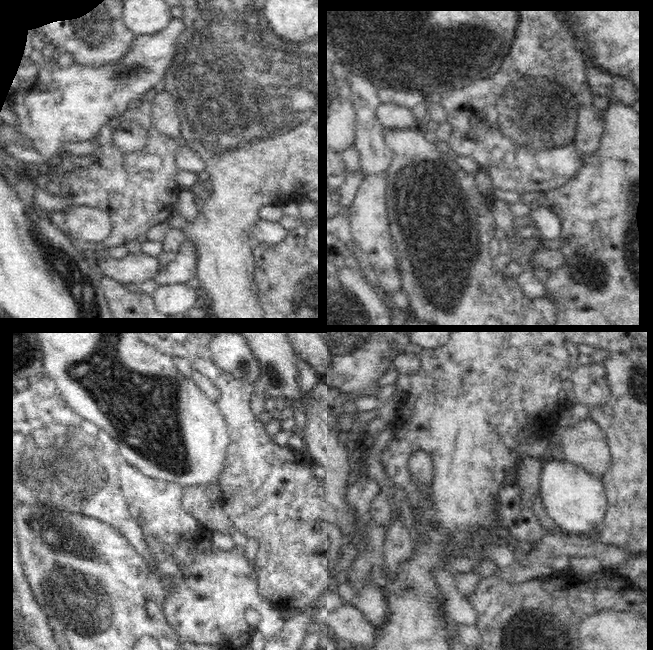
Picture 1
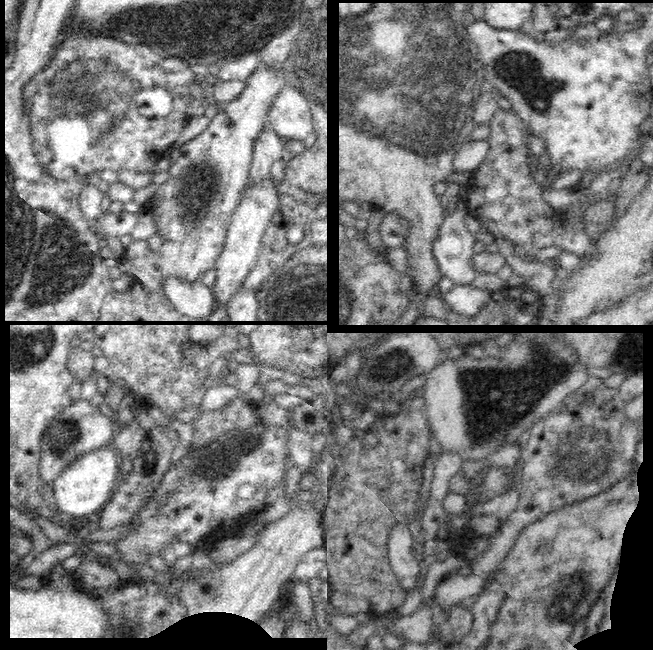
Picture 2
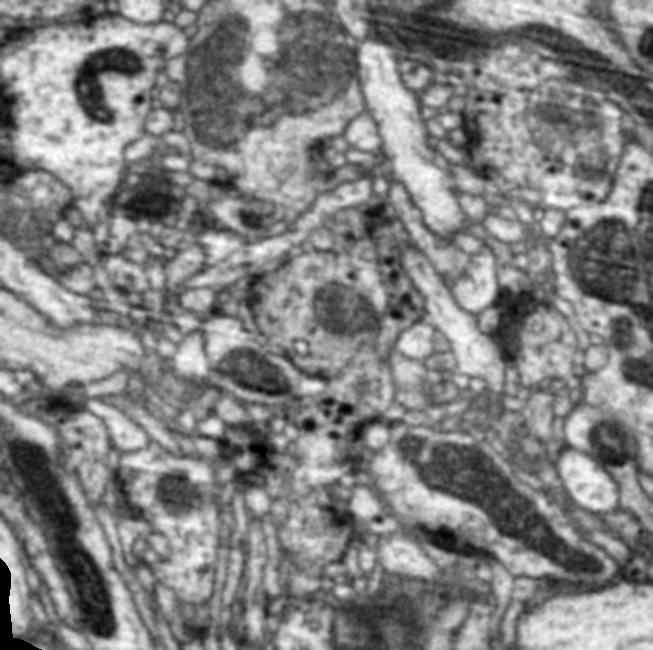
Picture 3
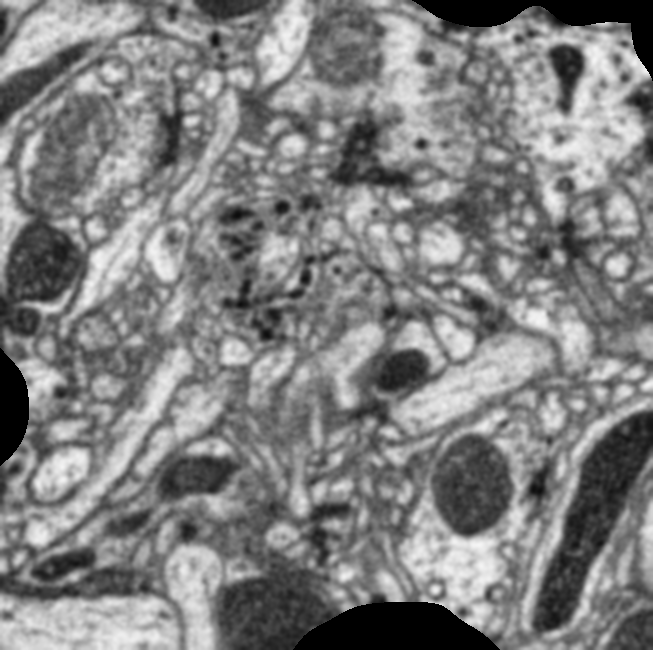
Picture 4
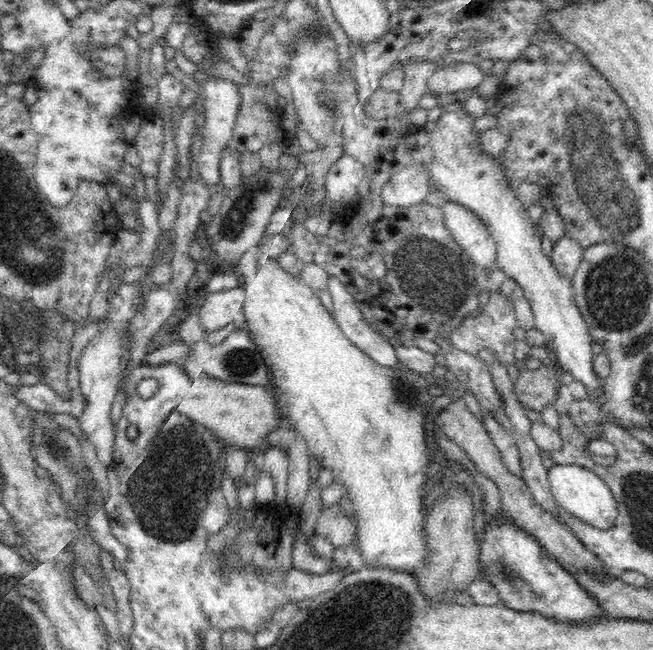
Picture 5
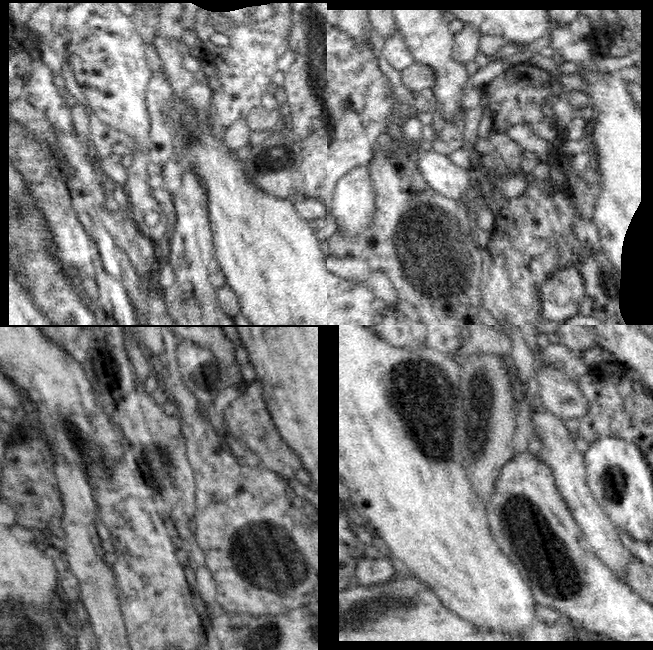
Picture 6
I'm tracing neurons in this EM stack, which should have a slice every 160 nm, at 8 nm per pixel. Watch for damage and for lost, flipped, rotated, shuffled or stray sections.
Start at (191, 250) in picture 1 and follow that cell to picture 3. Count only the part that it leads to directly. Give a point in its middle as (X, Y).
(219, 244)

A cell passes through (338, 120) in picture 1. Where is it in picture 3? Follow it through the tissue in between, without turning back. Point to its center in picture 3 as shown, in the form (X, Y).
(361, 135)

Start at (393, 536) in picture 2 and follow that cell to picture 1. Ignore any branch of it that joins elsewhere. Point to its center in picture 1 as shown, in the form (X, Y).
(212, 588)

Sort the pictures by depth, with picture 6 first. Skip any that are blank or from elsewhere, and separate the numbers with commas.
6, 5, 4, 3, 2, 1

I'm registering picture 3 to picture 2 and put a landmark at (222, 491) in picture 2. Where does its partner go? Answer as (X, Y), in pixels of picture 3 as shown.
(449, 496)

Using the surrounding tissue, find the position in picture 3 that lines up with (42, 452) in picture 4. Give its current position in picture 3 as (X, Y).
(610, 452)

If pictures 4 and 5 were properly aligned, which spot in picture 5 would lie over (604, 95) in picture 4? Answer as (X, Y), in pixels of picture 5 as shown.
(61, 76)

